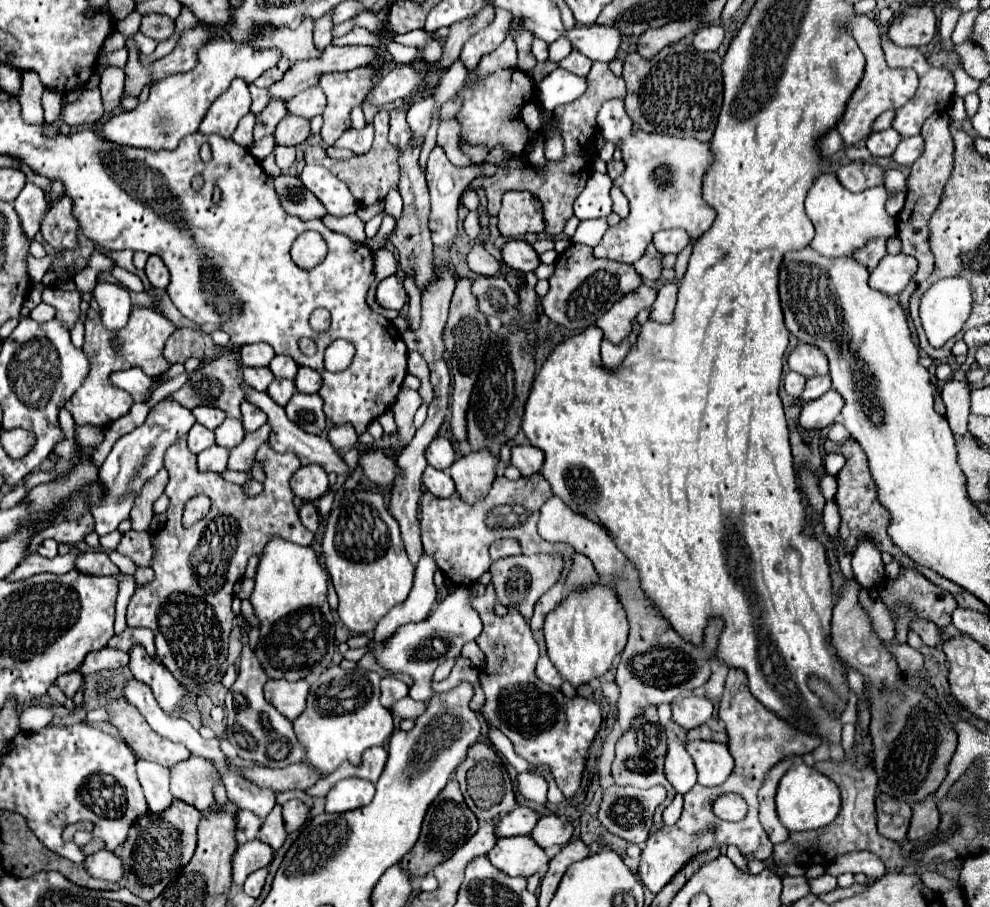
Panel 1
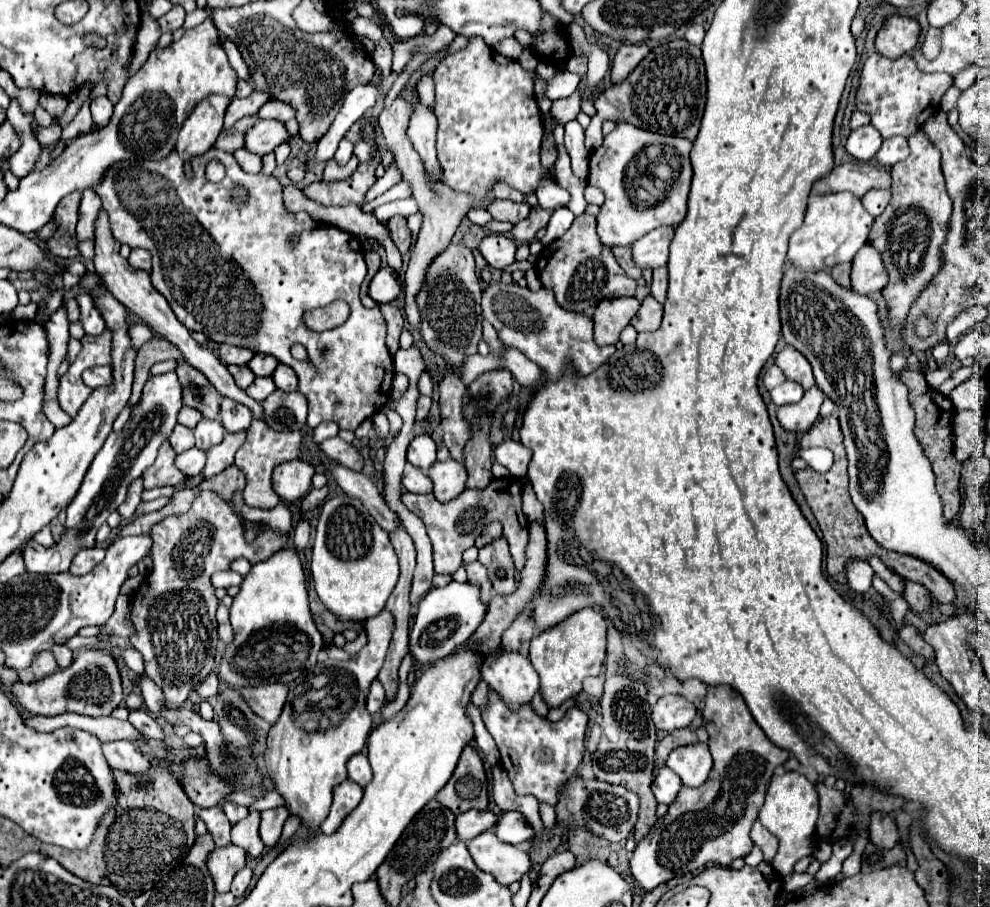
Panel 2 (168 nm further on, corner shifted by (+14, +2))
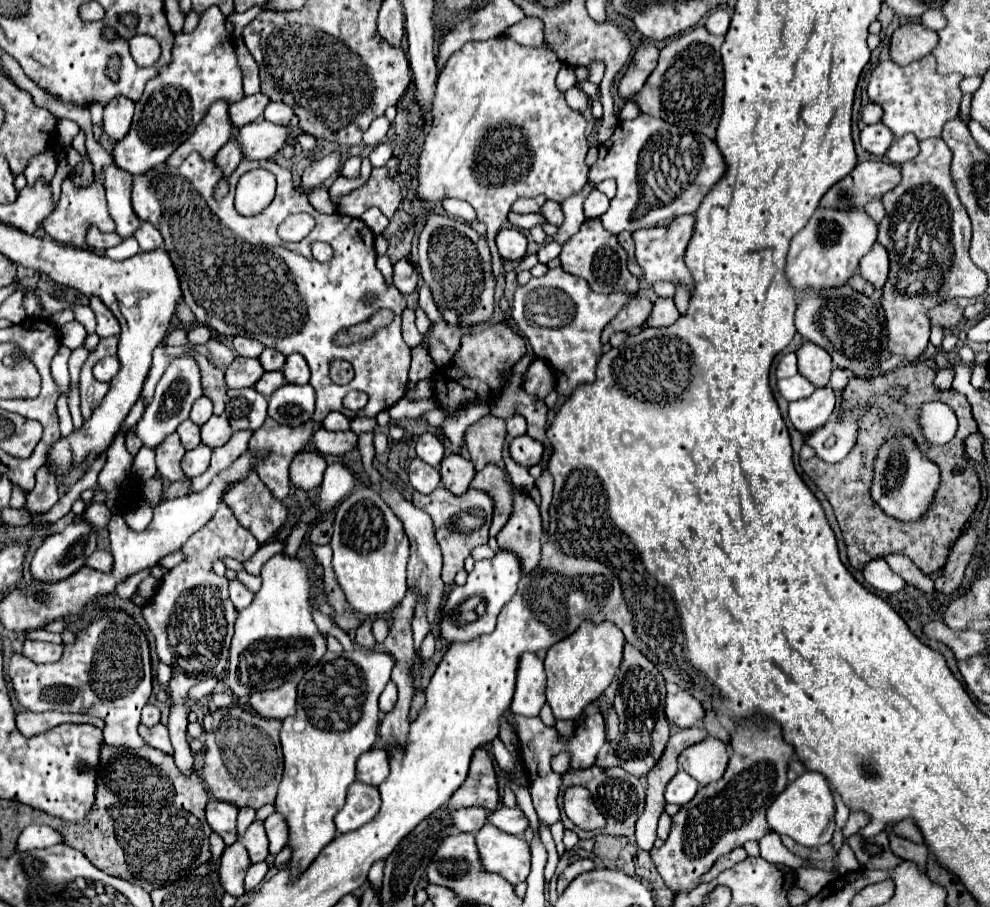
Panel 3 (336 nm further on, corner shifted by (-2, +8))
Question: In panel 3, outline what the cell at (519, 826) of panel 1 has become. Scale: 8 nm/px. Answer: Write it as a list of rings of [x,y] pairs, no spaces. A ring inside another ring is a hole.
[[[460,808],[452,812],[452,824],[460,832],[478,832],[486,824],[488,810],[484,808]]]

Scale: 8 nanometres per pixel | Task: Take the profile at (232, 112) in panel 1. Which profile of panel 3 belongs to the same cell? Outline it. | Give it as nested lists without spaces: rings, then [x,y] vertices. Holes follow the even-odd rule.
[[[222,100],[212,104],[208,116],[196,126],[192,136],[182,142],[166,160],[166,166],[180,166],[190,152],[198,152],[204,160],[212,160],[216,152],[232,138],[232,124],[228,118],[228,104]]]

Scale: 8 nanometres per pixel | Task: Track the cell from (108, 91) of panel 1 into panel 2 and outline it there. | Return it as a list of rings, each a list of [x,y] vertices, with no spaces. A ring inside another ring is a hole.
[[[96,96],[90,102],[90,110],[92,110],[92,120],[96,126],[106,126],[110,116],[112,116],[112,102],[106,96]]]

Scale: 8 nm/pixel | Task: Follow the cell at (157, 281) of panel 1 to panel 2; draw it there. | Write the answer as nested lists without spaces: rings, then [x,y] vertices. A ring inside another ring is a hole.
[[[132,248],[130,256],[128,256],[128,262],[132,266],[136,266],[136,270],[144,270],[148,274],[152,272],[152,256],[144,248]]]

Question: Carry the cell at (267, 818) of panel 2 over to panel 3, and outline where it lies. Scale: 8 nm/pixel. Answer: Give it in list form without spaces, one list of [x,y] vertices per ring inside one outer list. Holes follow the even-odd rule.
[[[276,812],[270,814],[266,820],[264,820],[264,830],[266,830],[266,836],[270,840],[270,854],[278,854],[284,846],[286,846],[286,840],[288,840],[288,828],[284,826],[284,818],[278,816]]]

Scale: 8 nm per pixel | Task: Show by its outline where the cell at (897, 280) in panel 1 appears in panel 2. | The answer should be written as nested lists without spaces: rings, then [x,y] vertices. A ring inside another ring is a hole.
[[[864,244],[858,254],[852,260],[852,288],[858,294],[870,294],[876,290],[882,290],[888,284],[888,272],[884,270],[884,262],[880,258],[880,252]]]

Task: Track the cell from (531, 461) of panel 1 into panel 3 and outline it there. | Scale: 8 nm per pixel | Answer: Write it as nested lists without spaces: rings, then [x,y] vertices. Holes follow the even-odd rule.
[[[518,436],[518,438],[512,438],[510,444],[508,444],[508,450],[510,450],[510,456],[516,464],[520,466],[534,466],[534,464],[540,464],[542,460],[542,452],[544,452],[544,446],[530,438],[530,436]]]

